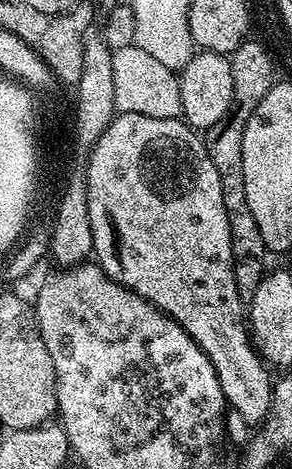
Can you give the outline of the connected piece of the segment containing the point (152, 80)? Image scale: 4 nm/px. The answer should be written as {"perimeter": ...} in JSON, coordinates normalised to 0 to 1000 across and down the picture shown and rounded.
{"perimeter":[[[462,98],[384,113],[384,213],[411,241],[486,241],[545,254],[620,252],[623,198],[606,154]]]}

